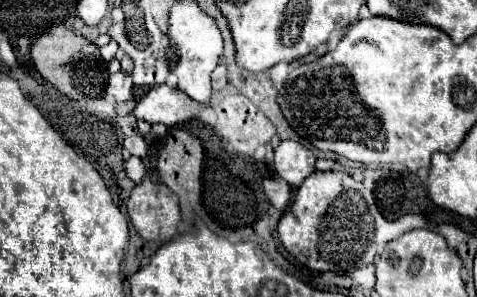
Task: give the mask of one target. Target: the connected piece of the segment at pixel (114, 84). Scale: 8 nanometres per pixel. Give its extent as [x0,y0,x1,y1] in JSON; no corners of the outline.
[107,72,133,102]

